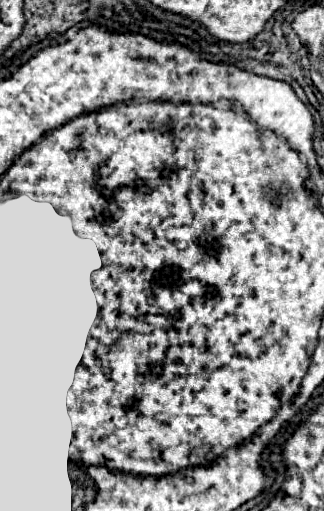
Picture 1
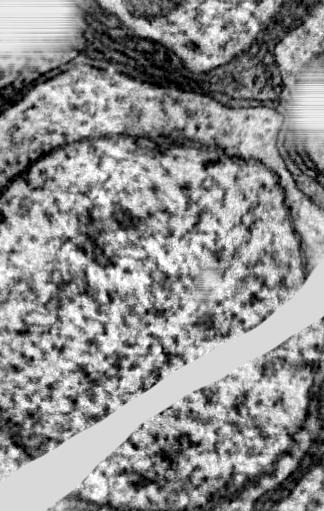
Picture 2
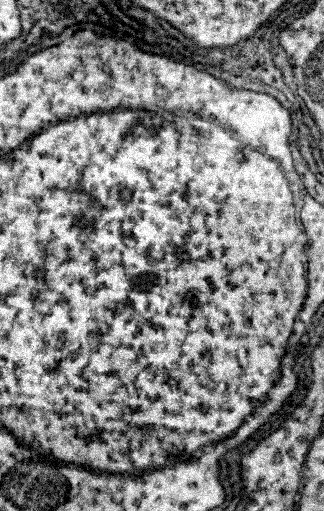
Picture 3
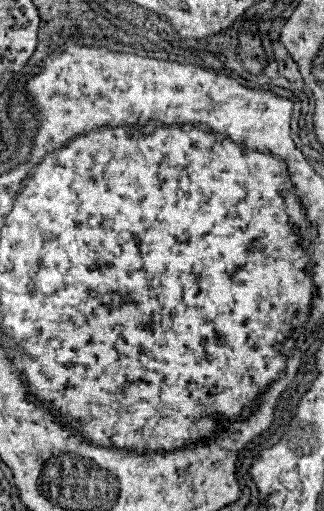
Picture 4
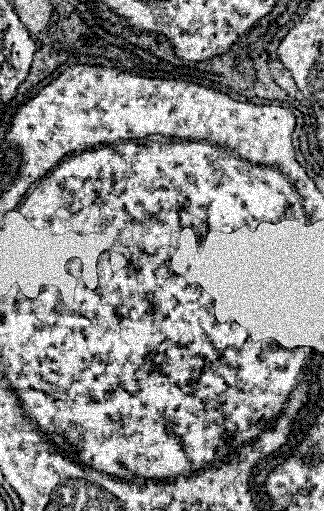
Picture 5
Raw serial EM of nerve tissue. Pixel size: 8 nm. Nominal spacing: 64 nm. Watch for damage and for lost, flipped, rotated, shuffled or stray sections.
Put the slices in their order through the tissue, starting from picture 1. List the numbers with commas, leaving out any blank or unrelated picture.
1, 3, 2, 5, 4

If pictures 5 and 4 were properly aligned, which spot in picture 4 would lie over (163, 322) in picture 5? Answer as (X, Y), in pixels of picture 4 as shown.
(159, 301)

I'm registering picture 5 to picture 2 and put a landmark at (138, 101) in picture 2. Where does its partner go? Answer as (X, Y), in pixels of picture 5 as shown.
(145, 94)

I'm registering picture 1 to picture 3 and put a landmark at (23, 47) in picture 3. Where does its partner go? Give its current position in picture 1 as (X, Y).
(34, 50)

